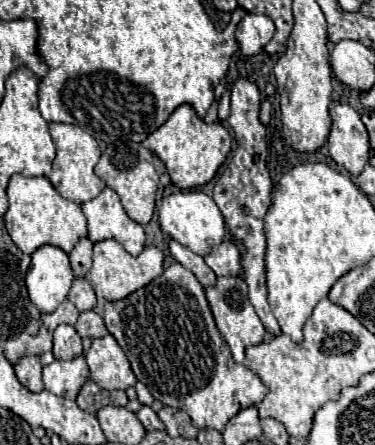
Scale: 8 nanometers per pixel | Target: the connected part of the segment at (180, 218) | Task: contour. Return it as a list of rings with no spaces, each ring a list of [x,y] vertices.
[[[176,191],[168,197],[164,197],[158,217],[160,217],[162,231],[170,239],[182,243],[184,247],[192,249],[198,255],[208,255],[214,245],[222,243],[222,237],[226,231],[218,205],[212,201],[212,197],[208,197],[202,191]]]

